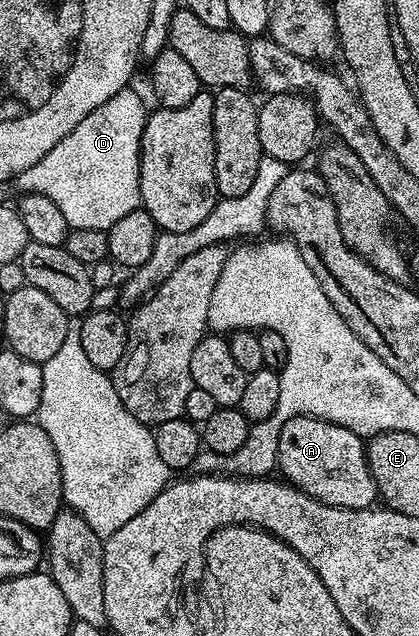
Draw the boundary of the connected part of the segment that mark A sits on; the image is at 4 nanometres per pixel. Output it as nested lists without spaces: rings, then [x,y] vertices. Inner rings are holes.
[[[295,416],[283,421],[278,428],[278,472],[287,483],[310,494],[318,502],[335,508],[370,508],[377,503],[378,493],[372,471],[368,465],[368,450],[365,437],[354,434],[342,426],[313,416]]]

